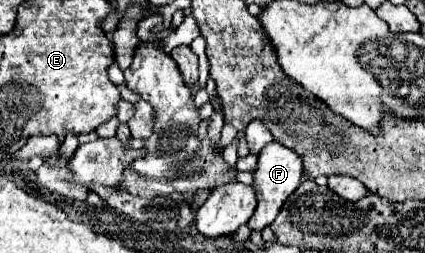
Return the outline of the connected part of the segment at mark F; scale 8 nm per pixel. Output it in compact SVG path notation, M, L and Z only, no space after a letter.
M277 141L263 147L263 151L259 153L257 171L255 171L255 179L253 179L253 191L257 195L257 209L251 217L251 221L247 223L251 231L263 231L267 225L271 225L275 221L285 199L299 187L301 175L303 175L303 165L301 165L301 159L297 157L297 153L285 149L283 145L277 145Z

